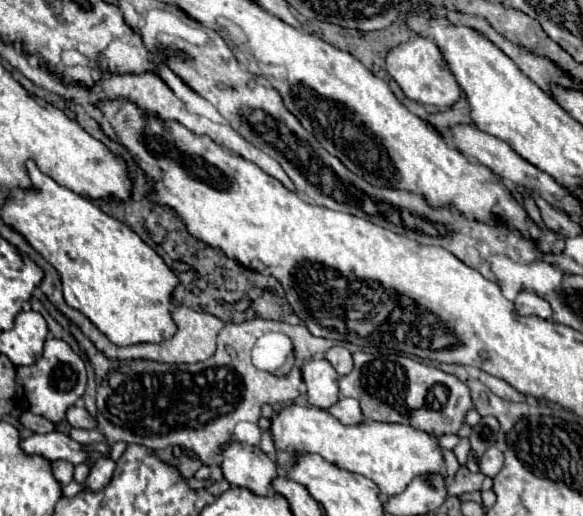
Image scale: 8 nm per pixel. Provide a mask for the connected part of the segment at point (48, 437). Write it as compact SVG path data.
M52 431L52 433L32 433L30 437L20 441L20 449L26 455L40 455L48 461L56 461L56 459L64 459L72 465L84 463L88 459L88 453L82 451L80 443L72 441L68 435L60 433L60 431Z

